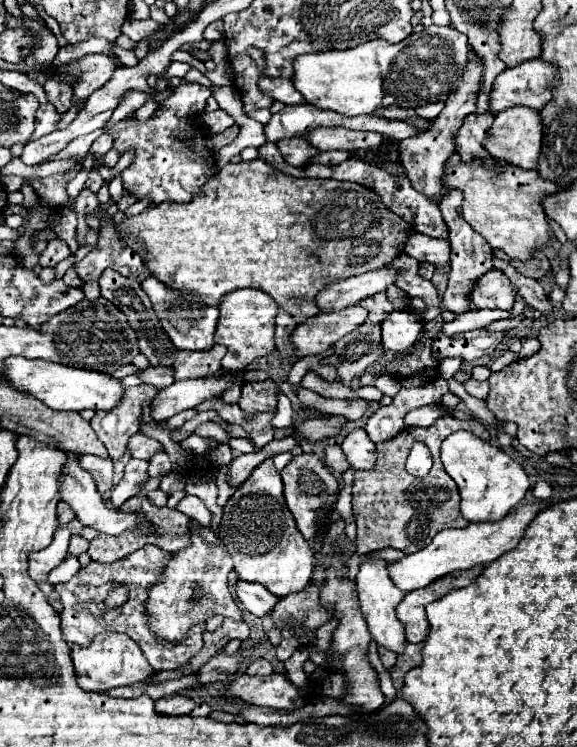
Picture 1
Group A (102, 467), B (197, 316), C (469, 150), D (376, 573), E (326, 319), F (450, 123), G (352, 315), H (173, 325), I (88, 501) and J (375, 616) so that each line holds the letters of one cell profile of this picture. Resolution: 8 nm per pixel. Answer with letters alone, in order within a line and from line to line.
A
B H
C
D J
E G
F
I

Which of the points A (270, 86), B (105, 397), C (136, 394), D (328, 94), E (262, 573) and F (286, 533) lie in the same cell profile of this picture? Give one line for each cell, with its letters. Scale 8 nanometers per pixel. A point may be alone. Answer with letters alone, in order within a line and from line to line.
A
B
C
D
E F

